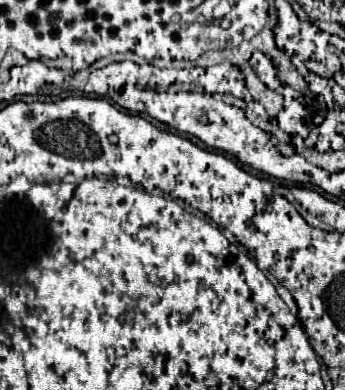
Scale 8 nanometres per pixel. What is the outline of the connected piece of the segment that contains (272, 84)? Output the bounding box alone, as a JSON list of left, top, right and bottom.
[249,51,289,96]

